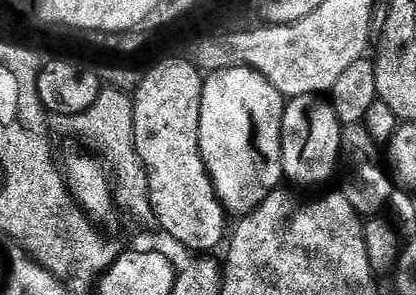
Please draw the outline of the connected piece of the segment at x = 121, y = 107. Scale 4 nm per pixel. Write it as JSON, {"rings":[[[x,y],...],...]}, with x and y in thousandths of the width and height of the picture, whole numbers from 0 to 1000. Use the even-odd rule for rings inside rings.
{"rings":[[[248,295],[226,356],[188,390],[120,386],[115,437],[123,458],[197,461],[240,481],[252,508],[245,542],[262,583],[276,695],[317,732],[325,753],[351,780],[373,783],[382,759],[361,685],[356,583],[327,515],[322,481],[320,329],[281,302]]]}

